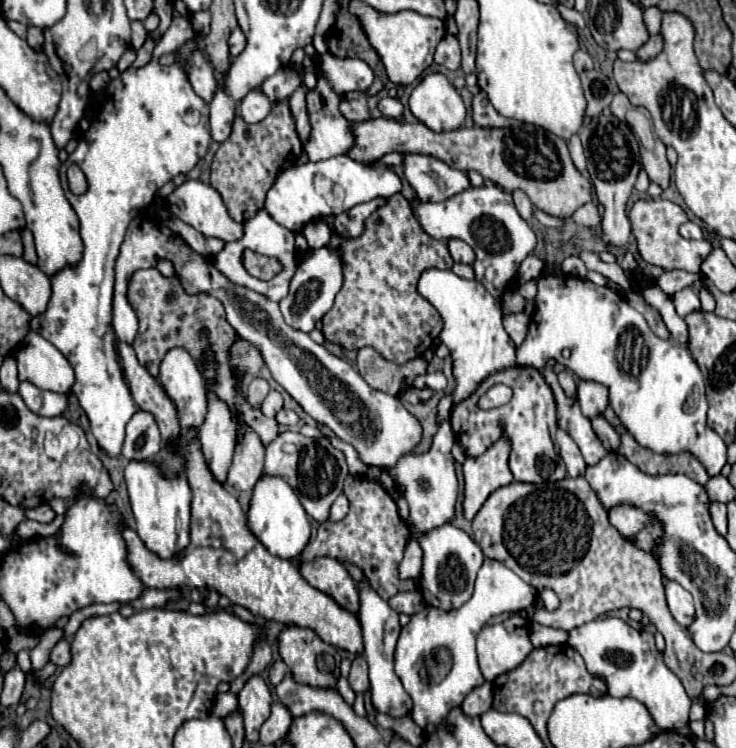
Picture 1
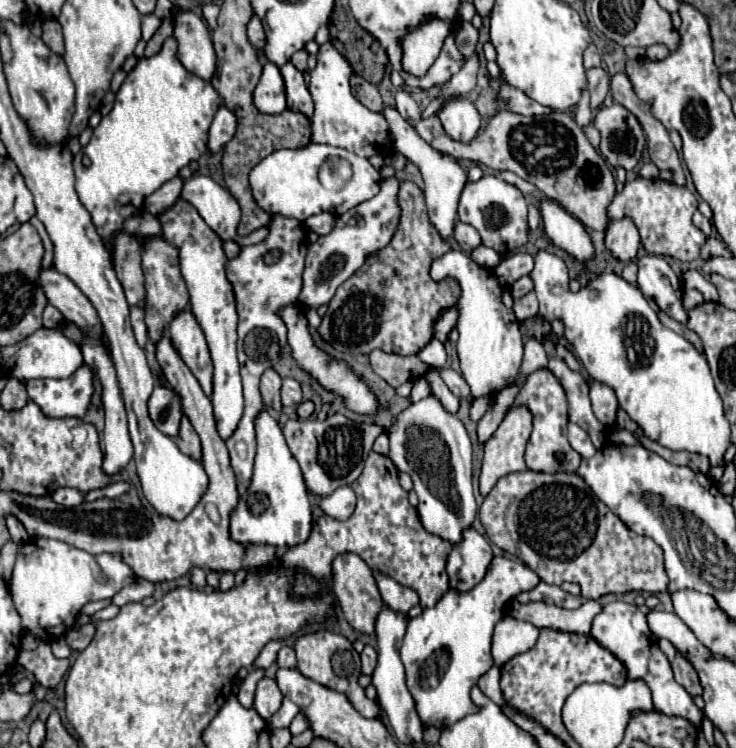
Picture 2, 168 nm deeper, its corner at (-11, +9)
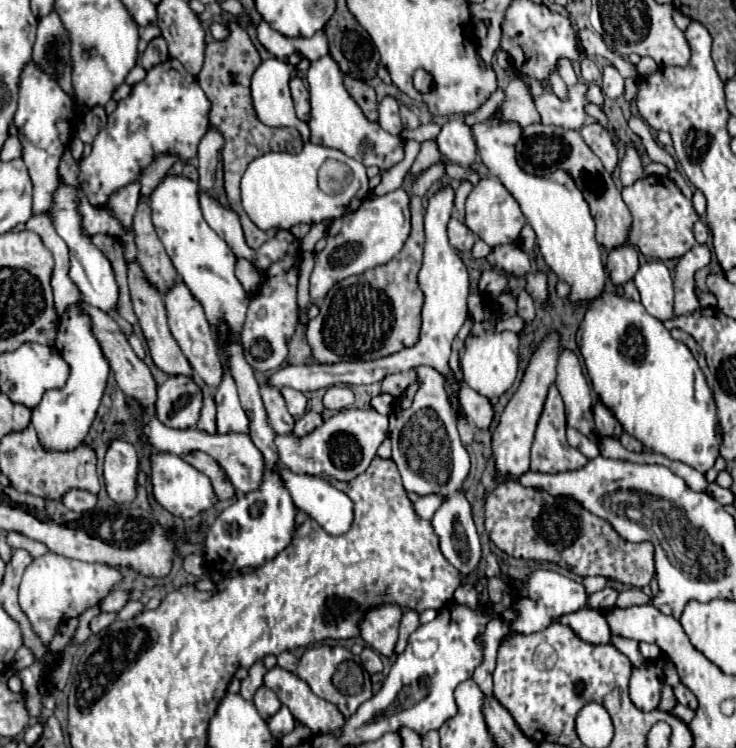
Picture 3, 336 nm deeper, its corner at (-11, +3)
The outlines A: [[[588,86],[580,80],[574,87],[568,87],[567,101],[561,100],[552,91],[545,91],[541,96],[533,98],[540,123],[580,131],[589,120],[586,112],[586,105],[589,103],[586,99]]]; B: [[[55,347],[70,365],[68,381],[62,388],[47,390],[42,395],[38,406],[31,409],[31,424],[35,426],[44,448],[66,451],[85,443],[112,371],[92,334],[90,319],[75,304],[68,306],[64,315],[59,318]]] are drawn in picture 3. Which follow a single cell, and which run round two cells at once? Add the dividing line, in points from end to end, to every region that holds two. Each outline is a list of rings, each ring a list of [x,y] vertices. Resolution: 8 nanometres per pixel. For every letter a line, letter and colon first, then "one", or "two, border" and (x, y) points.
A: one
B: one

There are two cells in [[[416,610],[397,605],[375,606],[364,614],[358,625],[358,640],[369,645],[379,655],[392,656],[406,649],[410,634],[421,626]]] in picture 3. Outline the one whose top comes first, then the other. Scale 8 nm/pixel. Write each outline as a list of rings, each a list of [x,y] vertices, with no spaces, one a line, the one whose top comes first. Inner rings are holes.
[[[383,604],[371,608],[360,620],[358,640],[372,647],[379,655],[392,656],[401,616],[401,606]]]
[[[401,608],[402,616],[399,622],[399,634],[396,642],[396,654],[401,654],[406,649],[408,638],[410,634],[421,626],[418,620],[418,614],[416,610]]]

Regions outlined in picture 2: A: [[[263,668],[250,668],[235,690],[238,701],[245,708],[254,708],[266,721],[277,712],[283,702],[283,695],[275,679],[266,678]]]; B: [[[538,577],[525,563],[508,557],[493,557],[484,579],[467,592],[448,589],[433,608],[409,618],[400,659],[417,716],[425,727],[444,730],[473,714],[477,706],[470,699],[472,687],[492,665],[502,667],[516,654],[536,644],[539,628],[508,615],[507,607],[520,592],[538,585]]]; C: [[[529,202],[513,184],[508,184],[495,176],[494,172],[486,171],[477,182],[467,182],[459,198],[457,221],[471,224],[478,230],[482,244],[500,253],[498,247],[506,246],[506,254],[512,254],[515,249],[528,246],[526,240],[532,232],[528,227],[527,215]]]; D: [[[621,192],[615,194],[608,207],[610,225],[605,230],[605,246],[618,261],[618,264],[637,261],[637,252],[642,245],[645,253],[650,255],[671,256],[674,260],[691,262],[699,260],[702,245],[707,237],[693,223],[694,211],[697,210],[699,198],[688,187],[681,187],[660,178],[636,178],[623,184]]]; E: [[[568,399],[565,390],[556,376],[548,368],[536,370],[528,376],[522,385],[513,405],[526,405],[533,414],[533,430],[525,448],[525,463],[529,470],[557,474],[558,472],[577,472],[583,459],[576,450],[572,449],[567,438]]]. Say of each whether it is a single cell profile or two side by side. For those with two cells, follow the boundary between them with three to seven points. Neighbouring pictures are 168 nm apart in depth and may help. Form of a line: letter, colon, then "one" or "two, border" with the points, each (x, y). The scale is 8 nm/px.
A: two, border (264, 677), (255, 685), (253, 706)
B: two, border (506, 613), (496, 622), (492, 630), (490, 653), (494, 664)
C: one
D: two, border (611, 219), (627, 217), (635, 226), (641, 244)
E: one

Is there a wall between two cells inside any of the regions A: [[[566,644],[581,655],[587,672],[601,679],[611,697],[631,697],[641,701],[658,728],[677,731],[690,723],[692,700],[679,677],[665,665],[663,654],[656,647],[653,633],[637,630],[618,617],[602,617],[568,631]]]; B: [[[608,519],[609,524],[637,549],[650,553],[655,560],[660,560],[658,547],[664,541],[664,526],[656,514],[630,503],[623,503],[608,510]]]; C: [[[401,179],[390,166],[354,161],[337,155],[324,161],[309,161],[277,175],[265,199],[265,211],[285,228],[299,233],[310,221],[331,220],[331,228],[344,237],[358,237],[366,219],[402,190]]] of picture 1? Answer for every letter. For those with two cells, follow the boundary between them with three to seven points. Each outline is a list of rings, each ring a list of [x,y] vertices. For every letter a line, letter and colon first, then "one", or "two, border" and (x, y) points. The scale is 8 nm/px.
A: one
B: one
C: two, border (385, 200), (377, 196), (366, 202), (355, 204), (343, 212), (338, 212), (330, 219)

